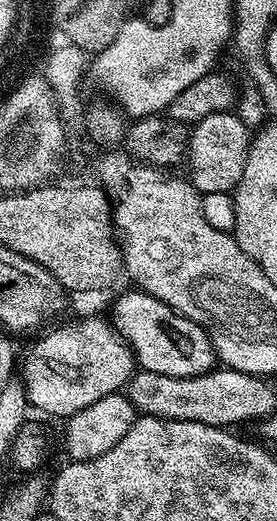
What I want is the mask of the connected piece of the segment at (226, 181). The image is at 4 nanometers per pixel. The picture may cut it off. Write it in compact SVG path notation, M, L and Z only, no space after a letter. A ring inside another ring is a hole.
M235 112L211 113L206 115L193 126L189 134L188 168L190 167L190 180L193 186L202 195L210 193L232 193L236 185L242 179L242 167L246 167L246 155L248 154L248 142L250 131L242 123L242 119L236 117Z

